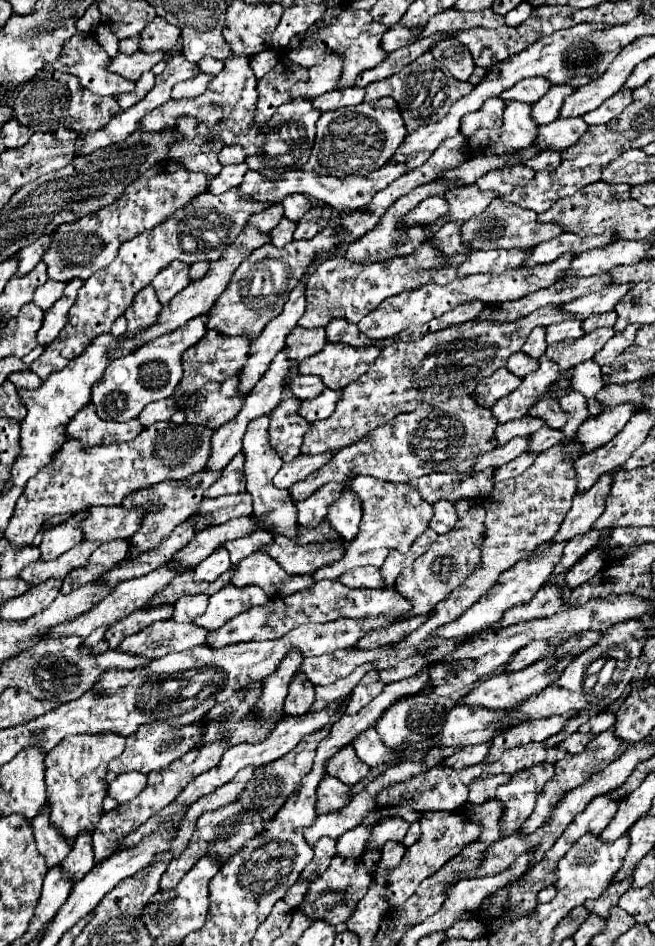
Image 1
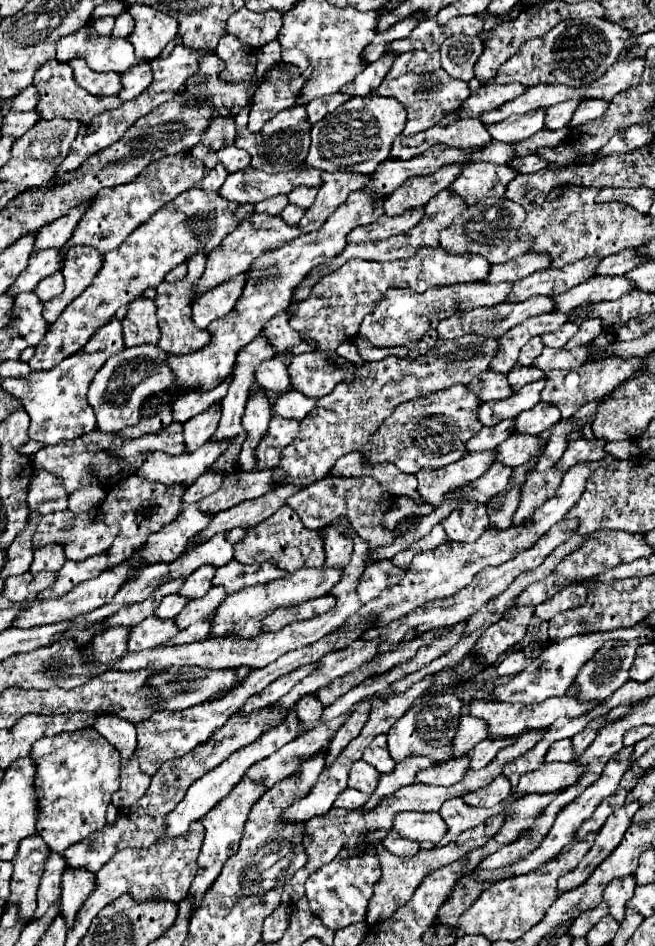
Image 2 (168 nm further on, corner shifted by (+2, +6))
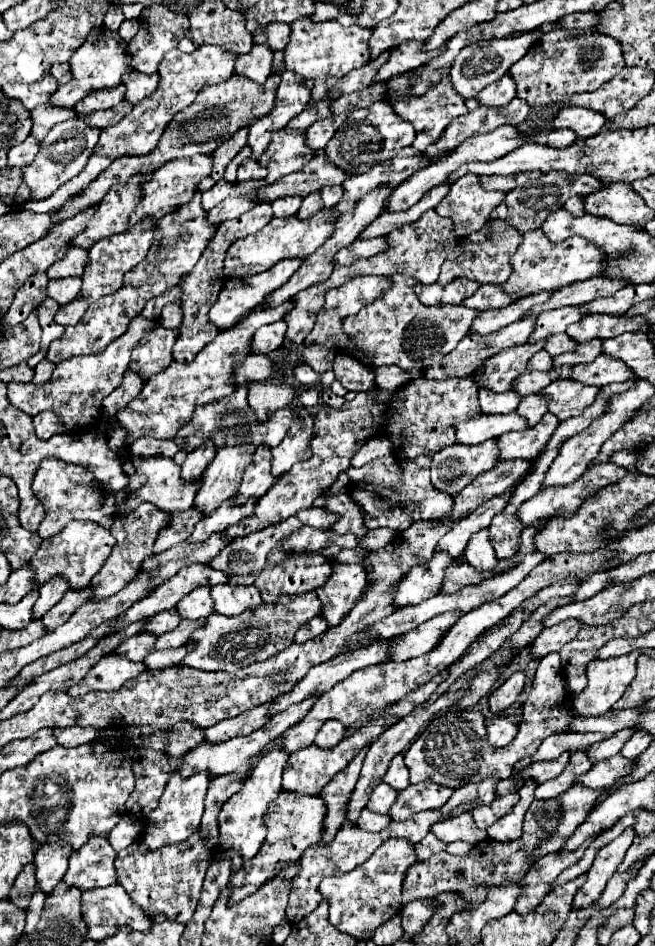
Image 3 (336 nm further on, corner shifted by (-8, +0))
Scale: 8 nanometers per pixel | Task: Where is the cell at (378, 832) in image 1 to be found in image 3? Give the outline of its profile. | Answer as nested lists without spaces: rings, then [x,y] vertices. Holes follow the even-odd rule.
[[[462,812],[460,816],[436,822],[430,830],[436,834],[438,840],[442,840],[446,844],[456,842],[456,840],[466,840],[466,842],[470,842],[474,846],[474,844],[478,844],[478,842],[482,842],[482,840],[488,838],[486,830],[480,830],[474,824],[470,812]]]

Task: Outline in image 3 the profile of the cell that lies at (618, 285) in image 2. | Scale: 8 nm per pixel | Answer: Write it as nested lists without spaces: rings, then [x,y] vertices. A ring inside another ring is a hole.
[[[564,306],[558,310],[550,310],[550,312],[542,312],[536,318],[534,324],[534,332],[530,334],[530,342],[536,344],[538,340],[546,338],[546,336],[554,336],[560,332],[566,332],[566,328],[574,322],[578,322],[582,316],[578,312],[578,306]]]

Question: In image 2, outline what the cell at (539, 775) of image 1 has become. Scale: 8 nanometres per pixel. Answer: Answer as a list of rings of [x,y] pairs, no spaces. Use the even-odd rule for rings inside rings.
[[[544,762],[540,770],[532,770],[520,776],[516,792],[528,794],[548,794],[558,792],[566,786],[572,786],[582,774],[582,768],[576,762]]]

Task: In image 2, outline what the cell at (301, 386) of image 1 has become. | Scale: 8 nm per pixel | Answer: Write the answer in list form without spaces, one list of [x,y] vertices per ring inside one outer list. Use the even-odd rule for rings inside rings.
[[[276,356],[258,366],[256,382],[258,382],[258,386],[262,386],[266,390],[272,390],[272,392],[280,392],[280,394],[288,392],[292,388],[292,380],[288,378],[286,364]]]

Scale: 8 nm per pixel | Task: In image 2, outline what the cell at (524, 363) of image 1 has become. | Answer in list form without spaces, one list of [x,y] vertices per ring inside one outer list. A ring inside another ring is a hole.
[[[516,364],[510,372],[508,372],[508,382],[512,386],[512,390],[520,390],[524,384],[528,382],[534,382],[534,380],[540,380],[544,376],[542,370],[536,370],[536,366],[520,366]]]

